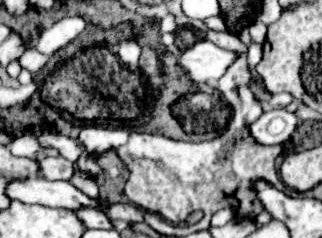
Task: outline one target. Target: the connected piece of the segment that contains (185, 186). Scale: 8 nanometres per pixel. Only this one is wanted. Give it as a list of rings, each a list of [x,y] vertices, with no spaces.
[[[208,31],[206,39],[238,55],[236,61],[228,67],[228,71],[218,79],[218,89],[232,107],[232,117],[228,121],[226,131],[216,139],[202,143],[172,141],[164,135],[132,133],[130,141],[116,149],[116,153],[130,171],[124,189],[126,197],[132,203],[140,205],[142,209],[150,213],[158,213],[166,221],[170,221],[170,213],[174,213],[174,209],[196,207],[204,211],[204,217],[210,217],[212,211],[218,211],[226,205],[234,207],[234,211],[240,217],[254,219],[262,211],[260,203],[256,201],[256,197],[252,197],[252,189],[250,189],[256,177],[264,177],[266,181],[272,181],[276,189],[284,191],[284,183],[276,171],[276,159],[284,151],[284,147],[282,145],[264,147],[264,145],[256,145],[256,141],[248,141],[248,125],[262,115],[262,107],[258,99],[246,87],[252,79],[246,61],[248,47],[234,33]]]

